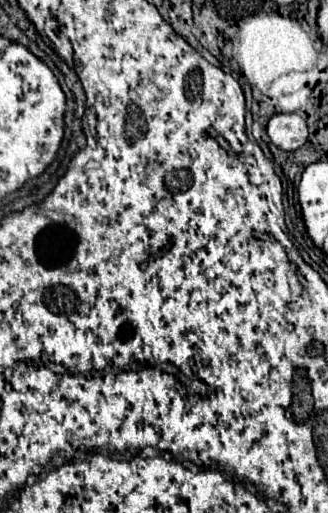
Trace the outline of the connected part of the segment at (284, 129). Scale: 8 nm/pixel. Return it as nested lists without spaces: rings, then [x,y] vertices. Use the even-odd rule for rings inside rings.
[[[275,114],[266,130],[271,142],[282,150],[298,150],[308,138],[306,122],[298,114]]]

